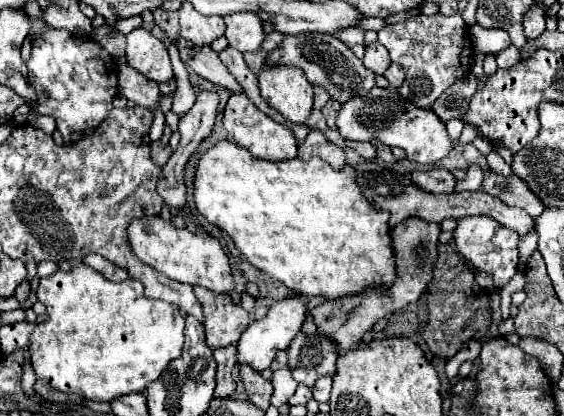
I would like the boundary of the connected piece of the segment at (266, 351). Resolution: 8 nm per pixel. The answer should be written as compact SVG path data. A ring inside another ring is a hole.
M289 297L289 299L275 301L269 307L267 317L261 319L261 321L253 321L245 329L243 337L237 341L237 367L249 365L255 371L269 369L273 359L275 359L275 355L277 355L277 351L289 349L291 341L301 331L303 321L305 321L305 301L303 301L303 297Z

